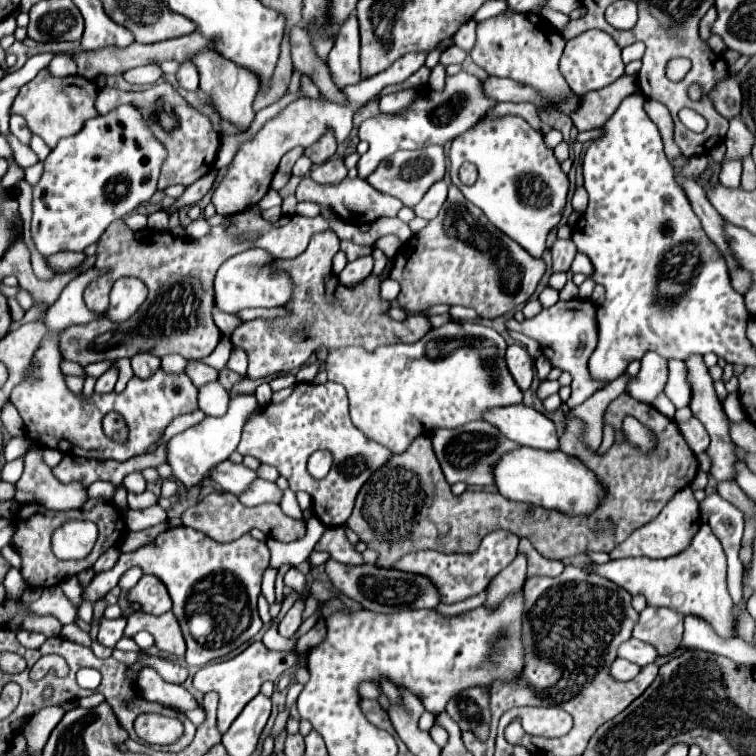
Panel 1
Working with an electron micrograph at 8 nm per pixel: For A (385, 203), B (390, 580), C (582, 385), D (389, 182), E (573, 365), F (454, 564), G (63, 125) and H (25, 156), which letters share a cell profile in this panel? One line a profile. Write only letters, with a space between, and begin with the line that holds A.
A
B
C E
D
F
G
H

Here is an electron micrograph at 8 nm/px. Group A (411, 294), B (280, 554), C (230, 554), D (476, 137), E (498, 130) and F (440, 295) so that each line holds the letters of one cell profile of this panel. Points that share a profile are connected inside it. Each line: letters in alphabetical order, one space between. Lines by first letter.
A F
B
C
D E

